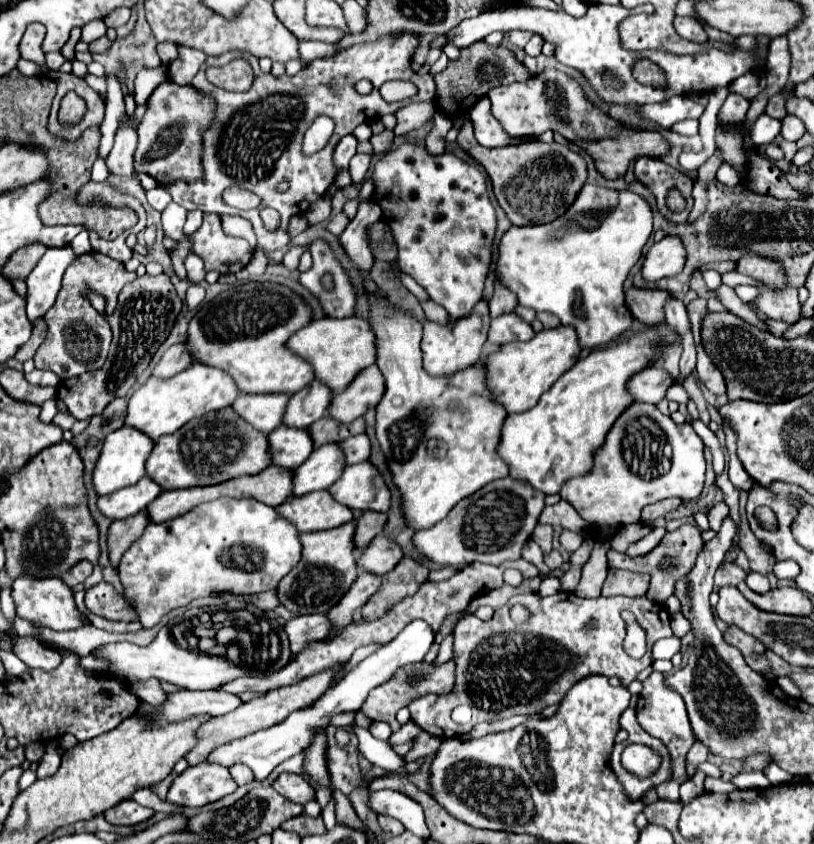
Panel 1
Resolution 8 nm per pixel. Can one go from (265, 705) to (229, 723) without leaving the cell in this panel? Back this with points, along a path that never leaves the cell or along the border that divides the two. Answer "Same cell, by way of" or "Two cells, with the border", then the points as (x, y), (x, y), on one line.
Same cell, by way of (247, 715)

